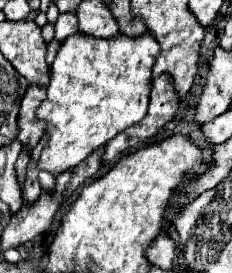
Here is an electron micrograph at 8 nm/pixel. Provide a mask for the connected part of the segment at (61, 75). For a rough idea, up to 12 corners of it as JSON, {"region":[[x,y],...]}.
{"region":[[151,32],[71,34],[51,64],[39,168],[81,164],[143,120]]}

